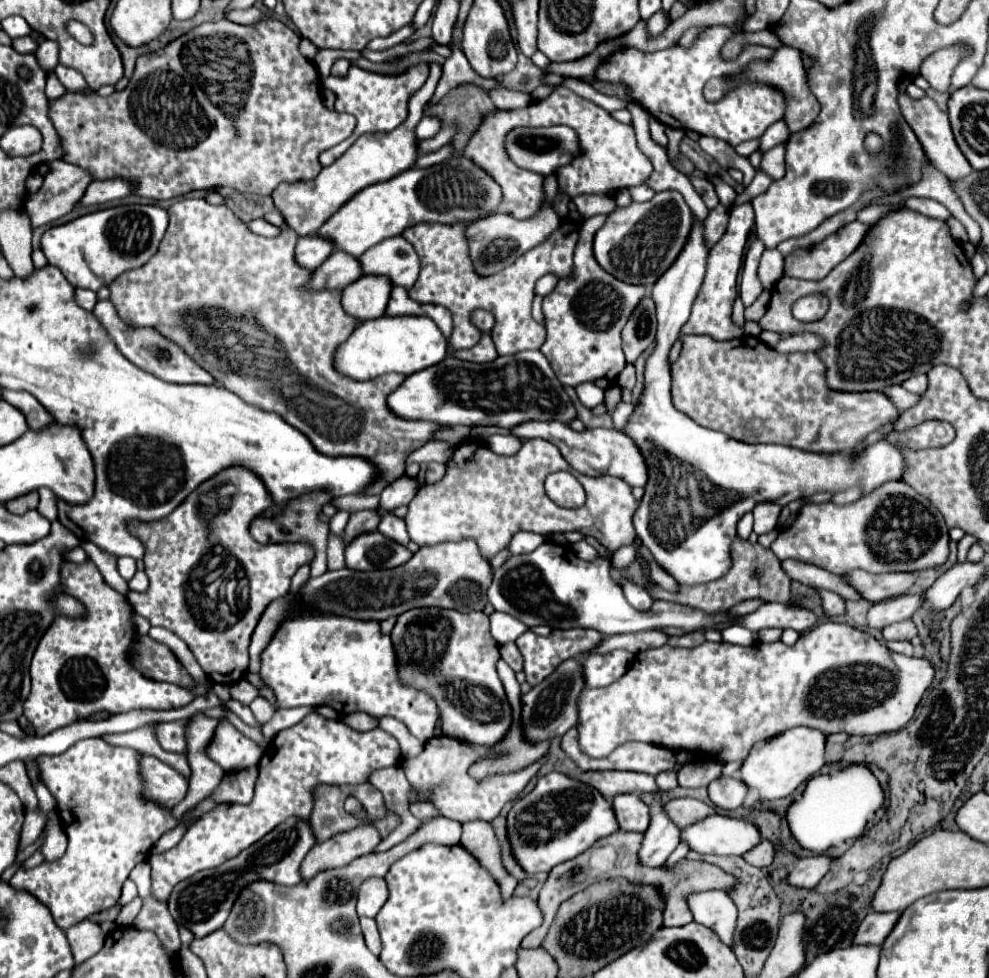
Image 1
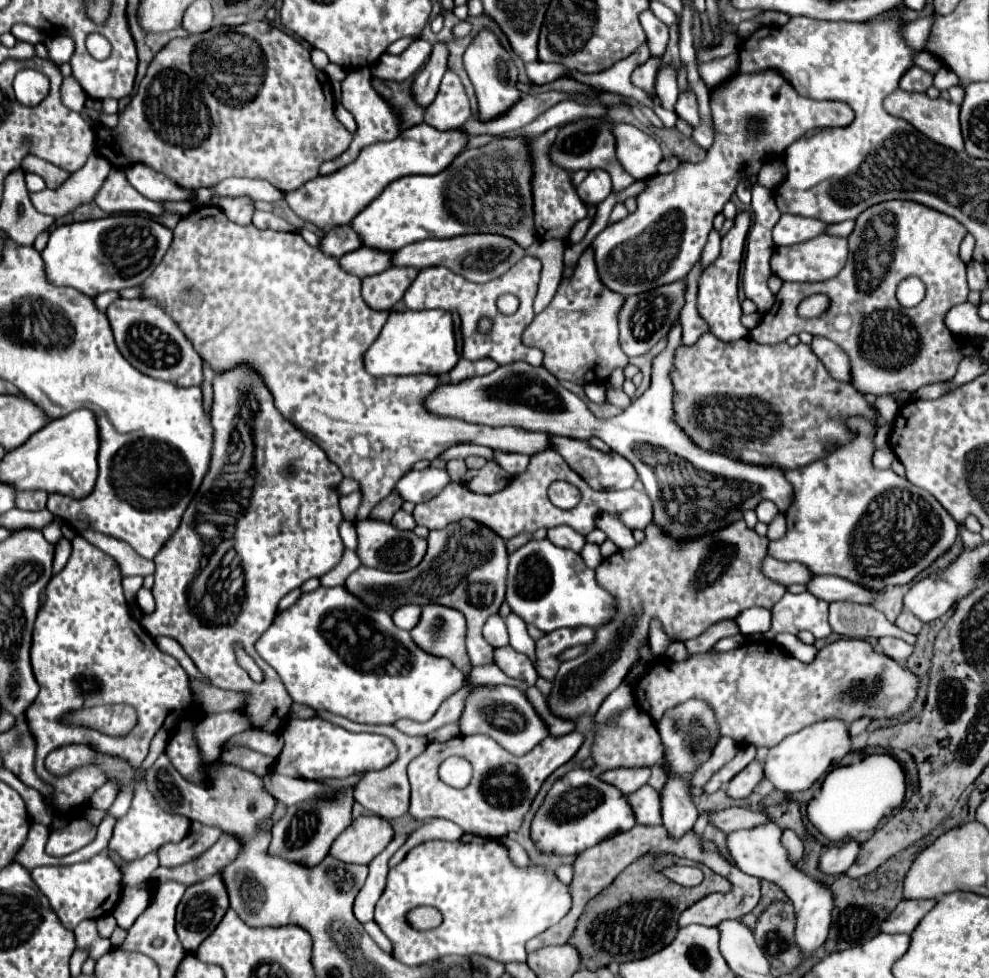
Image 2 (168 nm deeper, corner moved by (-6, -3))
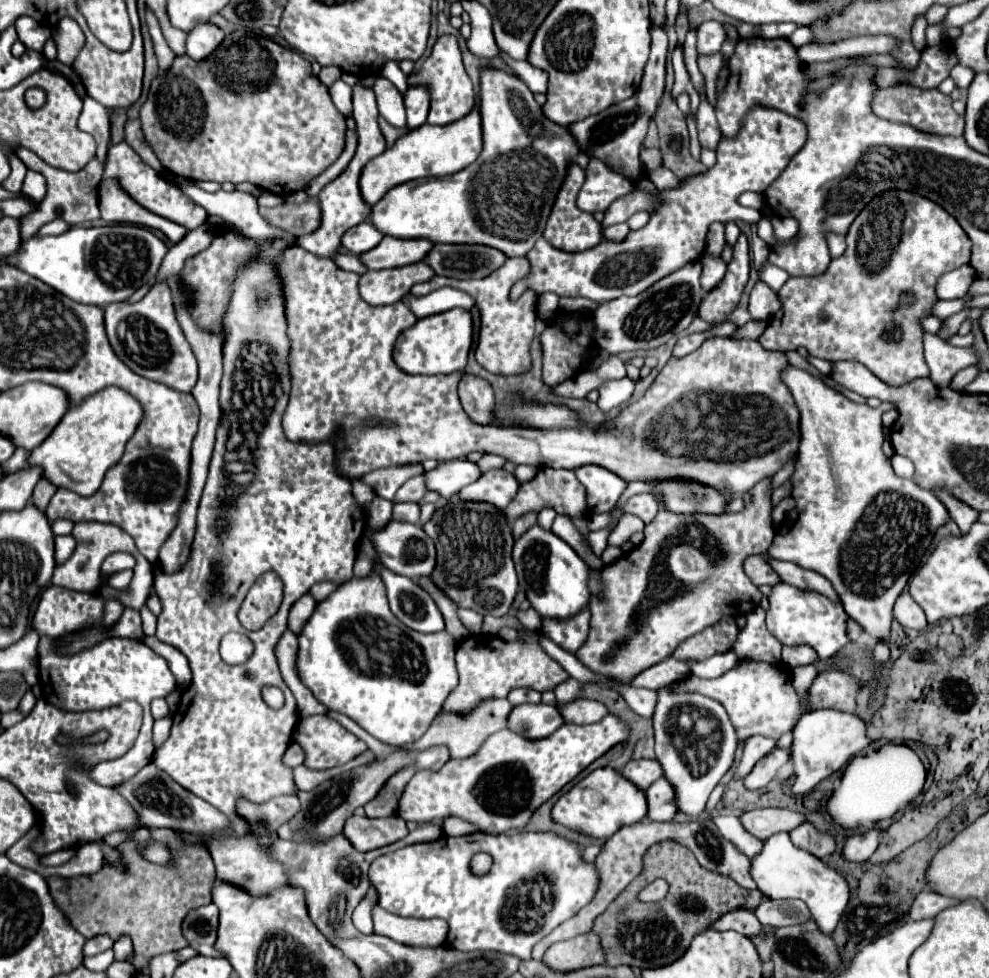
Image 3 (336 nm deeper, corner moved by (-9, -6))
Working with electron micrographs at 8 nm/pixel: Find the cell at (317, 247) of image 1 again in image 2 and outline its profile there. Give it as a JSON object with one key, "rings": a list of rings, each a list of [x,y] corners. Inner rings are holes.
{"rings":[[[351,225],[331,227],[331,231],[327,231],[325,237],[321,239],[321,251],[325,255],[337,257],[337,259],[353,249],[359,249],[361,245],[363,245],[363,241]]]}

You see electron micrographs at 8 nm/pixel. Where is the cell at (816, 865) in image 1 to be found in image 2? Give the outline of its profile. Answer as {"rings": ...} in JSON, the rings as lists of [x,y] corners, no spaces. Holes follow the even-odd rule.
{"rings":[[[845,841],[841,845],[829,847],[819,861],[819,867],[823,873],[827,875],[835,875],[835,873],[845,873],[857,859],[861,845],[857,841]]]}

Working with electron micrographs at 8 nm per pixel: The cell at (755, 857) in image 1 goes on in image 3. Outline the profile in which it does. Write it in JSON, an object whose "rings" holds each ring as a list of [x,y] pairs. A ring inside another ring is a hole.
{"rings":[[[804,822],[796,830],[792,830],[790,838],[792,838],[794,846],[812,852],[816,858],[824,858],[834,852],[834,838],[816,832],[810,822]]]}

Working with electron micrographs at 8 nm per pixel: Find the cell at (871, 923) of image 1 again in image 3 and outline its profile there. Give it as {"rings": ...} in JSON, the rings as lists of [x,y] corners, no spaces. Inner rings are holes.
{"rings":[[[922,890],[914,904],[912,904],[912,910],[908,912],[910,920],[920,920],[920,918],[934,918],[938,912],[950,908],[950,906],[956,906],[960,900],[954,900],[954,898],[948,898],[948,896],[942,896],[942,894],[936,894],[932,890]]]}

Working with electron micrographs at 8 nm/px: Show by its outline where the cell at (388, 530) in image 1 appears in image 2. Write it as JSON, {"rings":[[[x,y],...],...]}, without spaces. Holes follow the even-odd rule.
{"rings":[[[399,509],[399,511],[393,515],[391,523],[393,523],[395,527],[399,527],[399,529],[413,529],[413,527],[415,527],[413,515],[407,513],[407,511],[403,511],[403,509]]]}

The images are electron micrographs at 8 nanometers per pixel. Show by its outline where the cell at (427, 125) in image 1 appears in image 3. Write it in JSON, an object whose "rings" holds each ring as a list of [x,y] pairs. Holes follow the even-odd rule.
{"rings":[[[440,36],[438,42],[434,44],[434,50],[430,54],[430,58],[424,62],[422,70],[414,76],[408,78],[408,84],[414,86],[418,84],[418,76],[420,82],[426,84],[432,92],[432,102],[430,102],[430,114],[428,114],[428,124],[452,124],[464,116],[468,116],[474,106],[476,106],[476,96],[474,96],[474,88],[472,82],[468,78],[468,74],[464,72],[462,66],[462,58],[460,58],[460,46],[458,46],[458,38],[456,36]]]}

